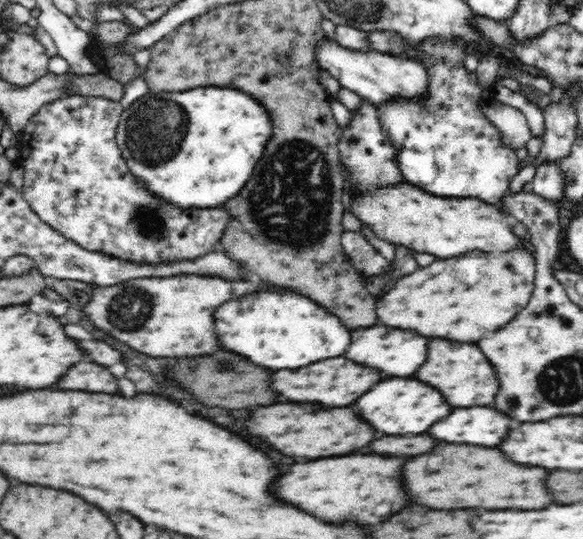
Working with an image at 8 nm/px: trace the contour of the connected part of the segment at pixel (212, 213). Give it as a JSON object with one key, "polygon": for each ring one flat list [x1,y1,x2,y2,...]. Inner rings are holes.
{"polygon":[[75,94,73,96,69,96,67,98,62,98,59,100,53,101,51,104,46,104,42,106,36,114,29,119,25,128,19,134,17,134,18,139,18,146,22,148,20,150,20,163,23,168,22,175,24,176,24,183,21,188,23,193,23,197,29,203,31,210,41,219,45,224,54,228,59,234,62,234,65,238,72,240,75,244,81,246,81,248,87,249,89,252,103,252,106,253,107,256,113,256,117,258,117,260,135,260,135,262,145,262,147,266,151,266,151,268,157,268,159,266,159,262,189,262,189,260,199,260,199,258,203,258,203,256,207,256,207,254,211,254,211,252,217,252,217,246,219,246,219,238,221,238,221,232,223,232,223,228,225,228,225,224,227,224,227,220,229,220,229,216,223,212,223,210,217,210,217,208,222,207,215,207,215,208,175,208,173,204,167,204,167,200,159,200,159,196,157,194,153,194,149,187,147,187,147,183,143,181,143,179,137,177,135,173,131,172,131,169,127,166,127,163,124,162,123,153,120,151,119,145,116,142,115,134,116,129,119,128,119,122,123,115,123,105,121,103,117,104,113,100,109,100,100,96,95,95,81,95]]}

